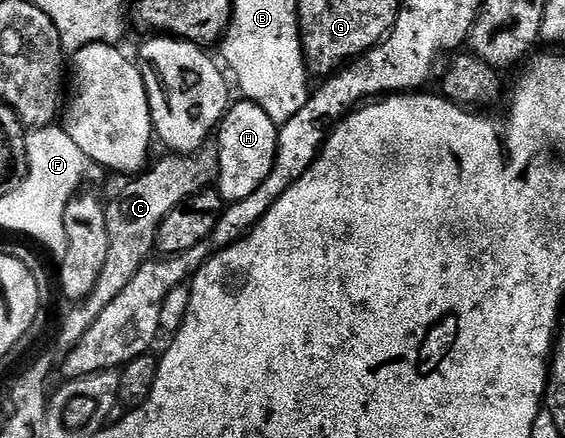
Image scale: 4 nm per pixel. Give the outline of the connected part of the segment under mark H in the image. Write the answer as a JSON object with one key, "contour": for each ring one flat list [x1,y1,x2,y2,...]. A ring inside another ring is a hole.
{"contour":[[233,102,224,112,224,118,220,120,220,126,214,135,220,166,218,190,228,205,250,197,250,193,254,193,254,189,258,189,258,185,262,185,262,181,270,177,276,160,278,124,256,103,241,102]]}

